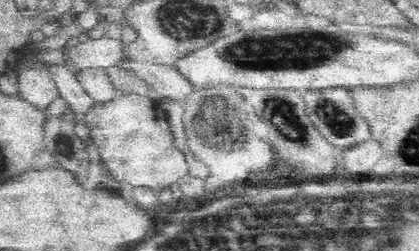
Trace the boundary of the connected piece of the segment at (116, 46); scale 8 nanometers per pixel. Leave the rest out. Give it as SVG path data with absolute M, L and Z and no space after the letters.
M103 35L100 39L84 37L75 47L65 49L67 65L77 71L83 68L119 66L127 58L121 38Z

